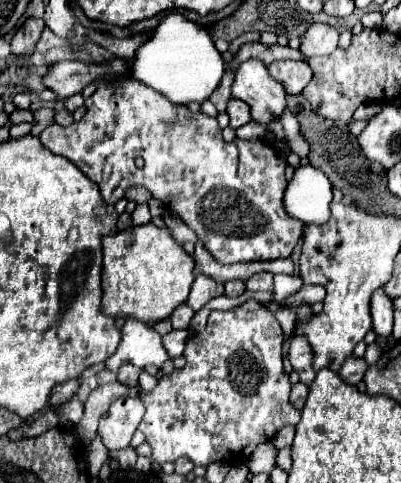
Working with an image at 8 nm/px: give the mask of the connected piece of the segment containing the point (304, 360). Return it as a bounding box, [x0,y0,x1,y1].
[288,336,316,386]

